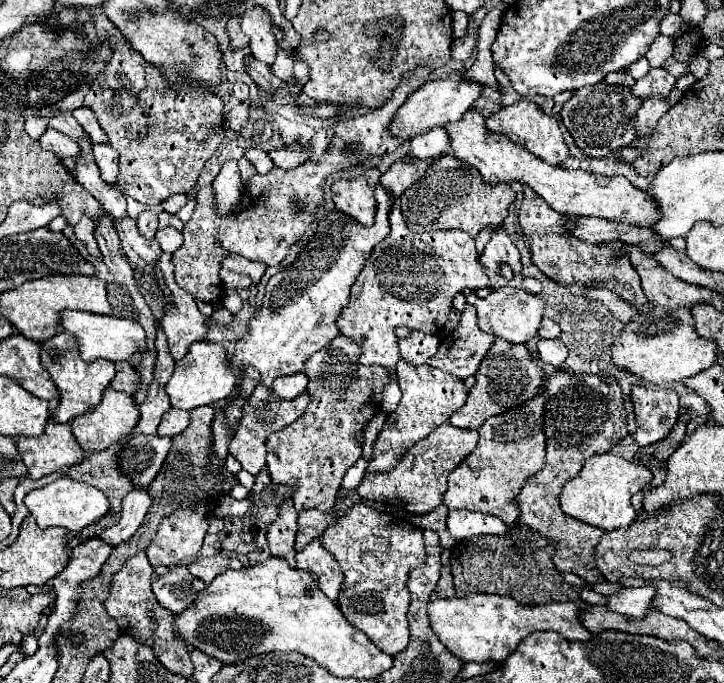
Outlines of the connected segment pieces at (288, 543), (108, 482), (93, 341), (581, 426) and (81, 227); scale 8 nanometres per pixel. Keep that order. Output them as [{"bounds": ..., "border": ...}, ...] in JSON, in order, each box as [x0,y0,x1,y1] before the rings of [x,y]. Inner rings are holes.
[{"bounds":[268,502,298,568],"border":[[[282,502],[280,516],[274,524],[268,526],[268,544],[272,556],[284,558],[292,568],[296,568],[296,550],[294,550],[294,536],[296,536],[296,518],[298,512],[290,502]]]},{"bounds":[68,438,132,540],"border":[[[126,438],[118,440],[108,450],[90,454],[88,460],[84,460],[84,462],[80,462],[68,470],[70,478],[100,488],[106,494],[106,498],[110,500],[110,512],[102,520],[98,520],[96,524],[84,528],[84,532],[80,532],[82,540],[86,540],[90,536],[98,536],[104,528],[116,524],[116,520],[120,518],[120,500],[132,490],[130,478],[126,478],[118,470],[118,462],[116,462],[124,440]]]},{"bounds":[61,310,148,362],"border":[[[64,310],[61,314],[61,326],[64,330],[76,334],[80,356],[86,362],[94,362],[98,358],[122,362],[128,360],[132,354],[144,354],[148,350],[144,328],[132,320],[124,320],[116,316],[94,316],[84,311]]]},{"bounds":[518,370,628,584],"border":[[[572,370],[572,372],[556,372],[550,376],[546,398],[548,398],[546,420],[544,420],[544,424],[546,424],[546,466],[536,476],[530,476],[530,480],[518,494],[518,504],[522,508],[518,522],[522,526],[538,530],[542,536],[558,540],[556,556],[554,556],[554,564],[558,570],[574,572],[574,574],[582,576],[586,582],[598,584],[598,582],[604,582],[604,576],[602,576],[602,572],[598,572],[598,568],[594,564],[594,548],[596,548],[598,540],[604,536],[604,530],[584,524],[580,520],[574,520],[572,516],[566,516],[560,508],[558,496],[560,496],[564,482],[574,478],[580,472],[580,468],[584,466],[588,456],[610,452],[612,446],[616,446],[620,440],[624,440],[628,436],[628,428],[626,428],[628,412],[624,408],[624,394],[622,394],[620,386],[616,384],[616,376],[600,378],[596,374],[580,374],[580,372]]]},{"bounds":[74,216,102,258],"border":[[[82,216],[82,220],[74,226],[76,228],[76,238],[86,242],[86,248],[88,252],[94,256],[94,258],[102,258],[98,246],[96,246],[96,240],[94,240],[94,220],[90,216]]]}]

